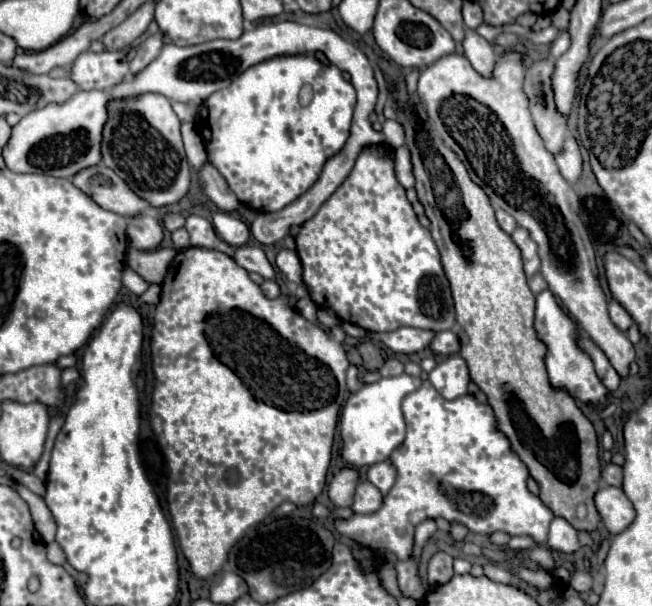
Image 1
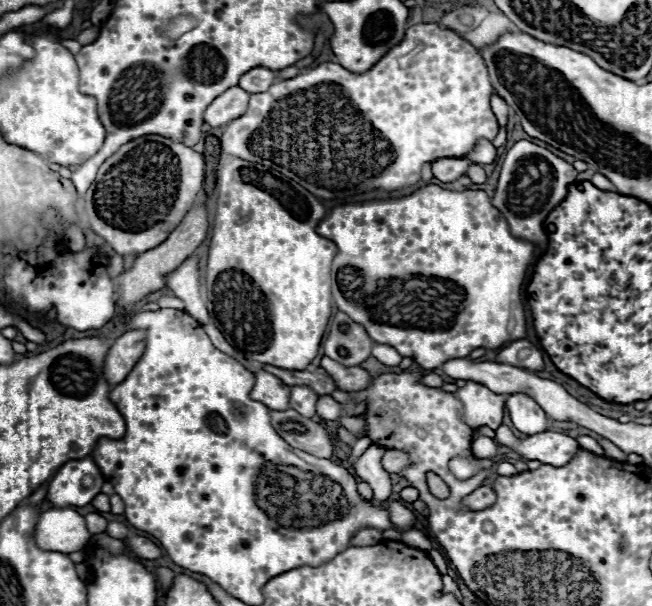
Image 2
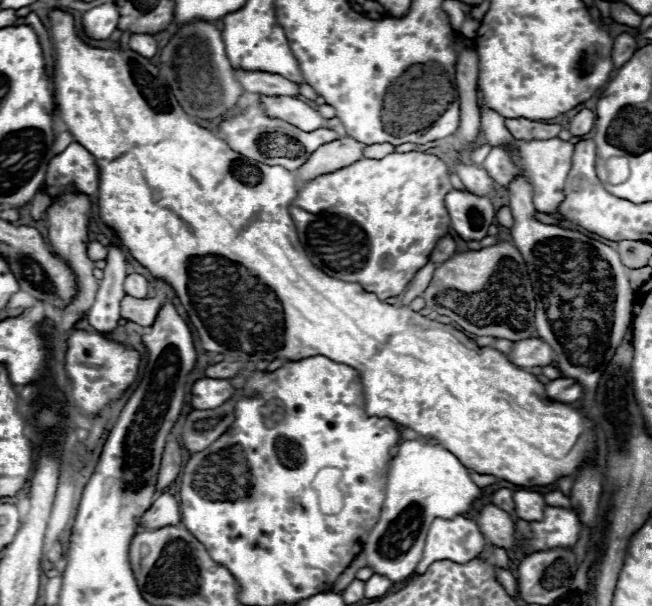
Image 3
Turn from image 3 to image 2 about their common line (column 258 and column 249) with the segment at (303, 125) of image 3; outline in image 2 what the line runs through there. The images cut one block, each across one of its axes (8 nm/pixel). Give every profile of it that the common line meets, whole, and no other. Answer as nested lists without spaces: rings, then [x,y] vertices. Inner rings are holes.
[[[238,86],[228,88],[206,108],[204,122],[208,122],[212,128],[224,126],[232,122],[232,118],[240,118],[240,114],[248,110],[248,100],[250,100],[250,94],[244,92],[242,88]]]

